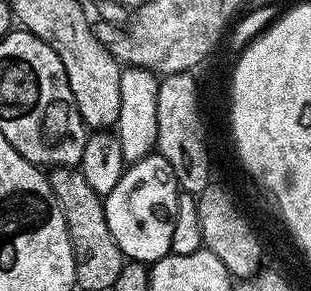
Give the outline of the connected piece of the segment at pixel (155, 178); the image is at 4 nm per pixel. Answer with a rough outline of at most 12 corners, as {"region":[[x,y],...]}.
{"region":[[151,154],[104,198],[123,257],[171,255],[180,189]]}

